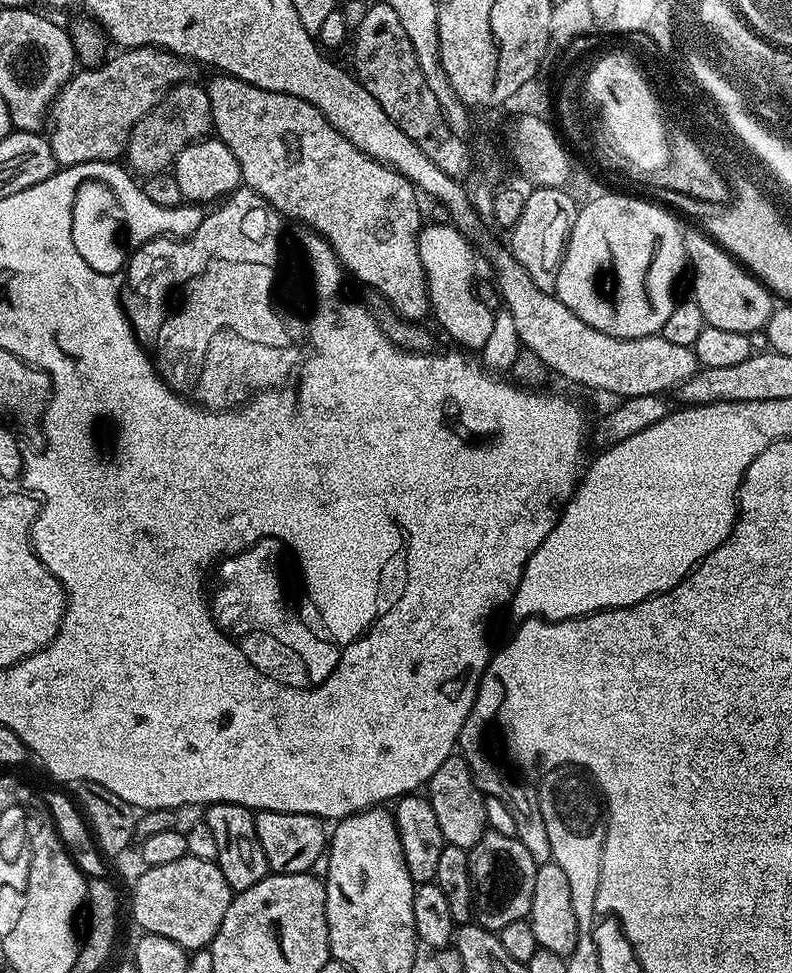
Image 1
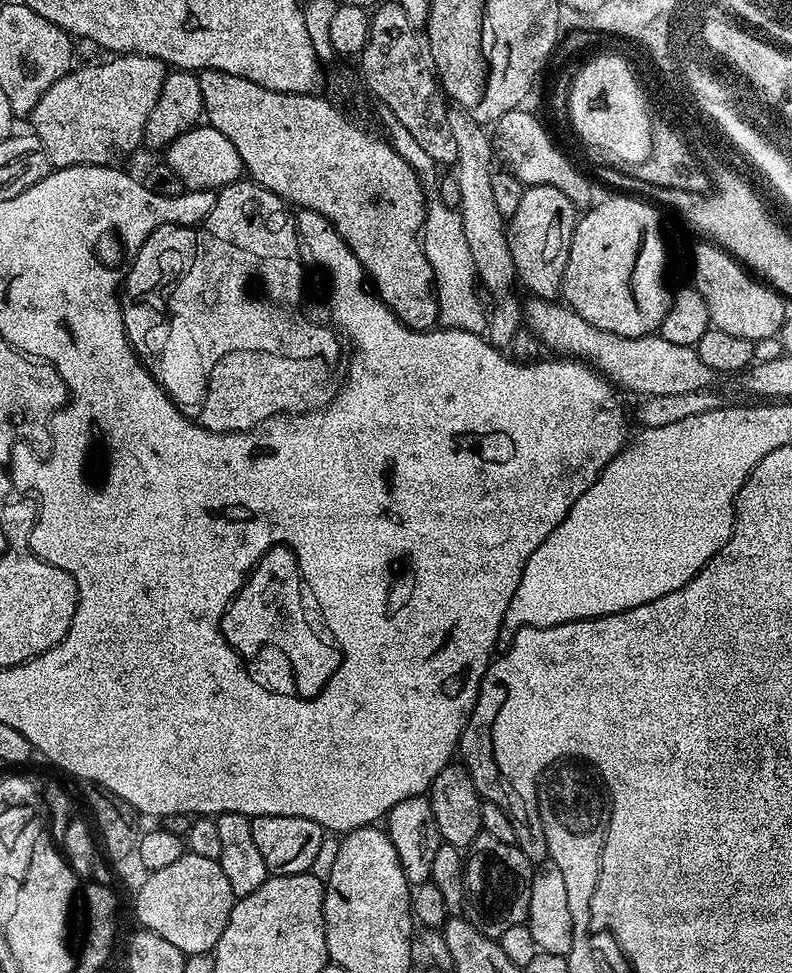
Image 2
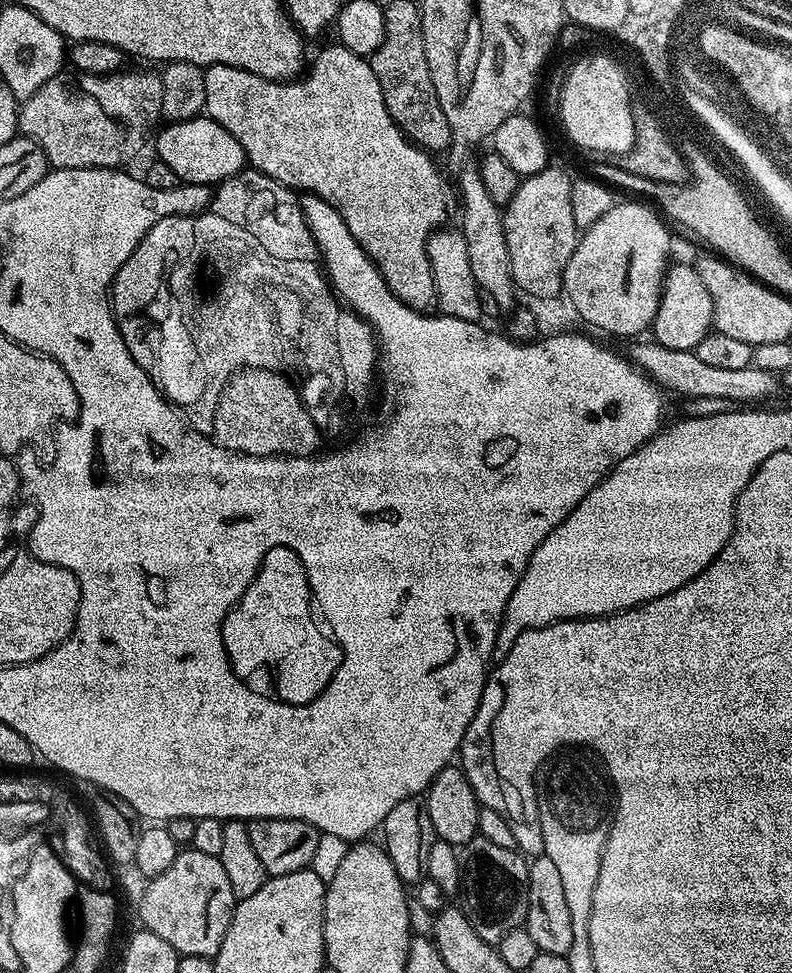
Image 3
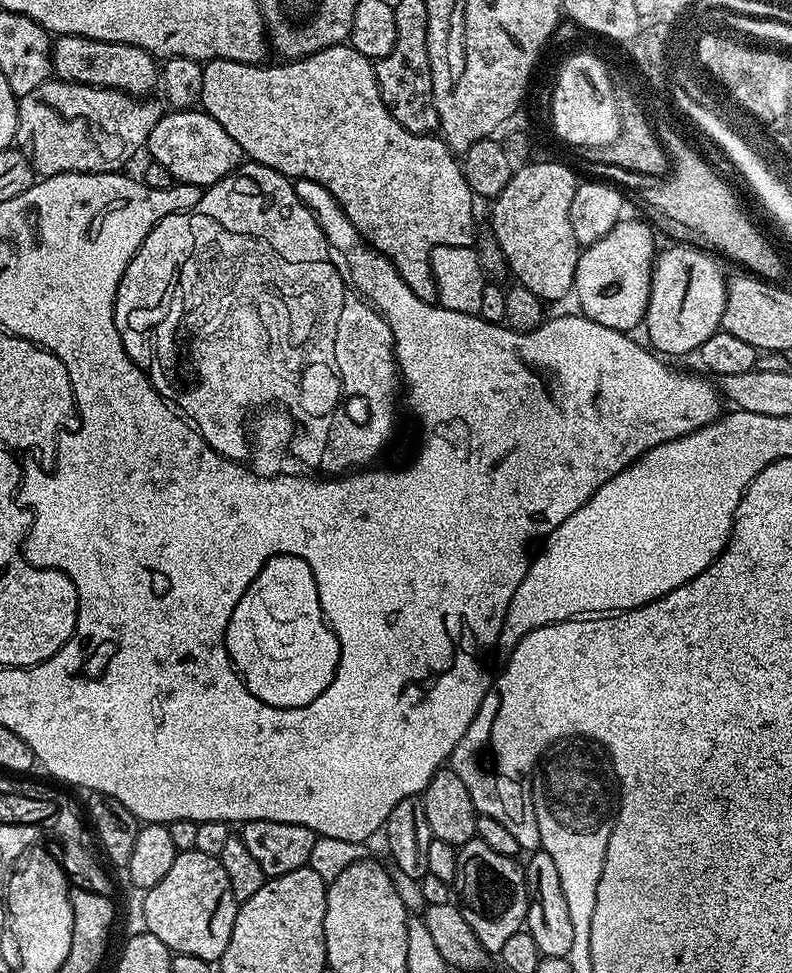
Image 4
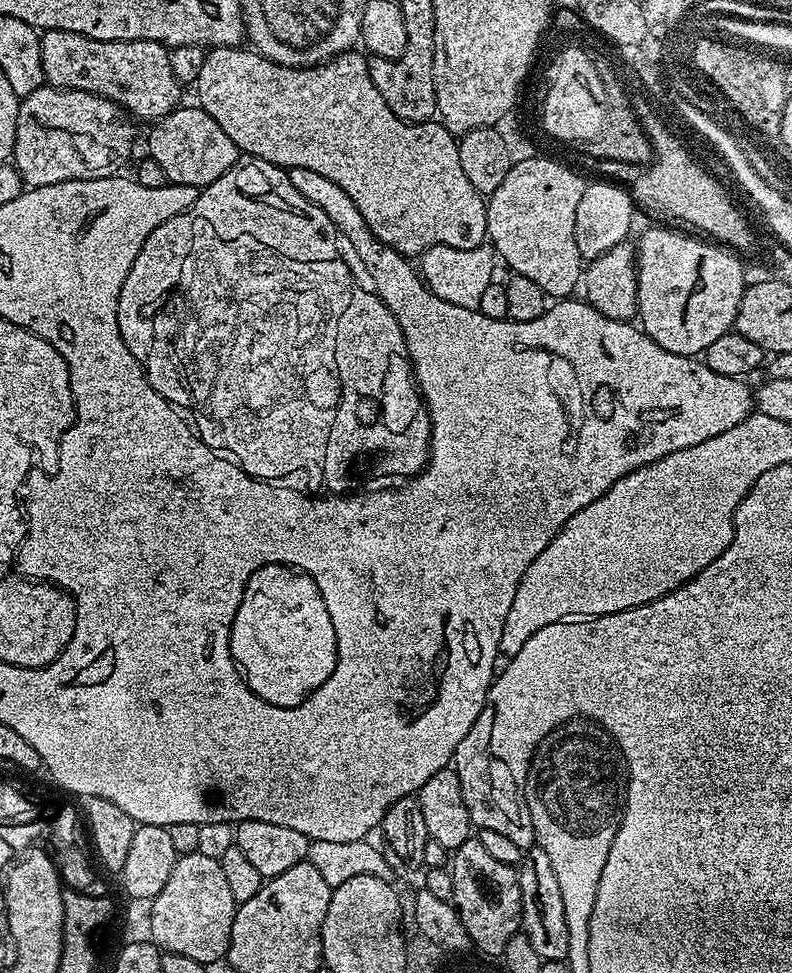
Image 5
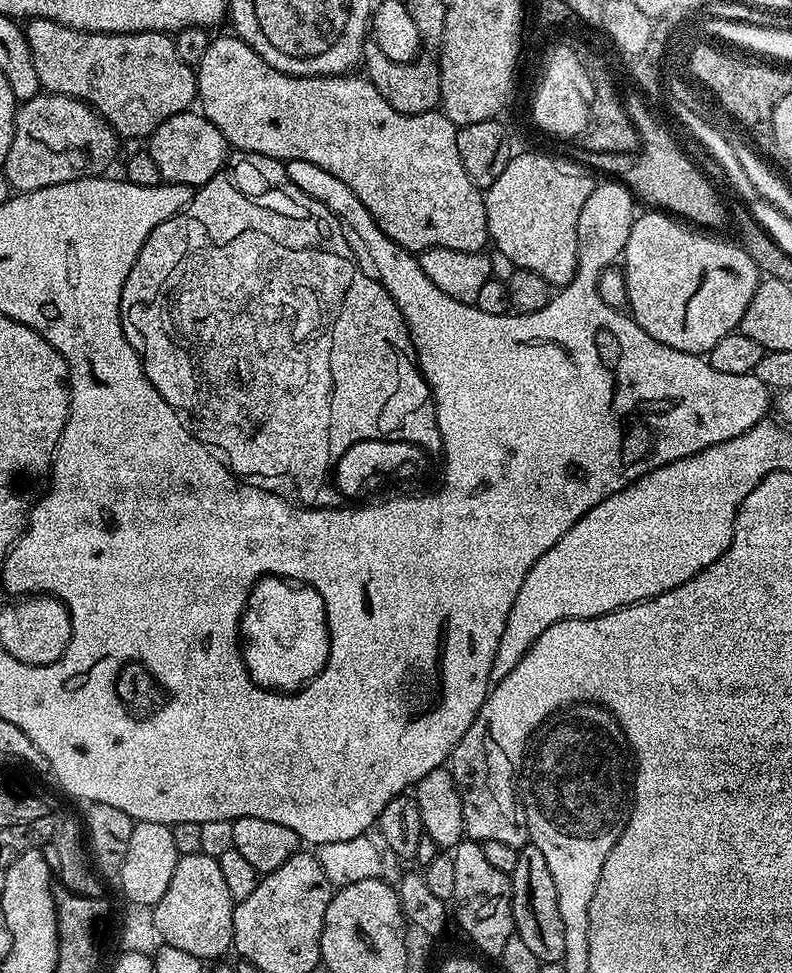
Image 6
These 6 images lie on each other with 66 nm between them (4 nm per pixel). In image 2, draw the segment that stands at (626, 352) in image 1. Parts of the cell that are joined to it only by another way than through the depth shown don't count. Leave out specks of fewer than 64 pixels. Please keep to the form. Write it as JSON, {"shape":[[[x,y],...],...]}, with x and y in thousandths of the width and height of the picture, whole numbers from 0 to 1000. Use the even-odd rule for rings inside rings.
{"shape":[[[681,306],[668,307],[660,313],[660,328],[693,363],[712,368],[735,370],[751,378],[763,390],[789,404],[804,403],[804,408],[835,407],[836,405],[871,405],[888,399],[900,398],[902,383],[886,368],[881,368],[872,354],[856,356],[856,351],[841,351],[832,343],[822,345],[787,345],[770,343],[770,339],[755,339],[740,327],[707,310]]]}

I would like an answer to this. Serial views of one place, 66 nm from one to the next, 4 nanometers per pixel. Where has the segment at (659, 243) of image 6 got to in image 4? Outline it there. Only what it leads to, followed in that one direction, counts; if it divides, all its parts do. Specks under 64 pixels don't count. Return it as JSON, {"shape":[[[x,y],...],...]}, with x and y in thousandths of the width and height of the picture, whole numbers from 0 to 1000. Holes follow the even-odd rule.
{"shape":[[[843,255],[827,264],[823,272],[821,310],[812,336],[818,337],[817,353],[840,367],[878,363],[903,341],[910,340],[912,323],[917,319],[919,294],[917,284],[893,263],[879,255]]]}

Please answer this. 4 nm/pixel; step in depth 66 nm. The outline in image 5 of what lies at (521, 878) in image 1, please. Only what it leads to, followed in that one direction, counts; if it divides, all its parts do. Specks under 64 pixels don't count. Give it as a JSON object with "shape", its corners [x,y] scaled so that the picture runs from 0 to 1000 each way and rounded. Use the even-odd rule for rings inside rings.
{"shape":[[[592,861],[569,877],[568,895],[573,902],[573,919],[568,928],[580,939],[583,952],[588,952],[596,974],[616,983],[635,984],[639,968],[644,968],[646,961],[659,954],[655,895],[639,886],[628,886],[604,861]]]}

